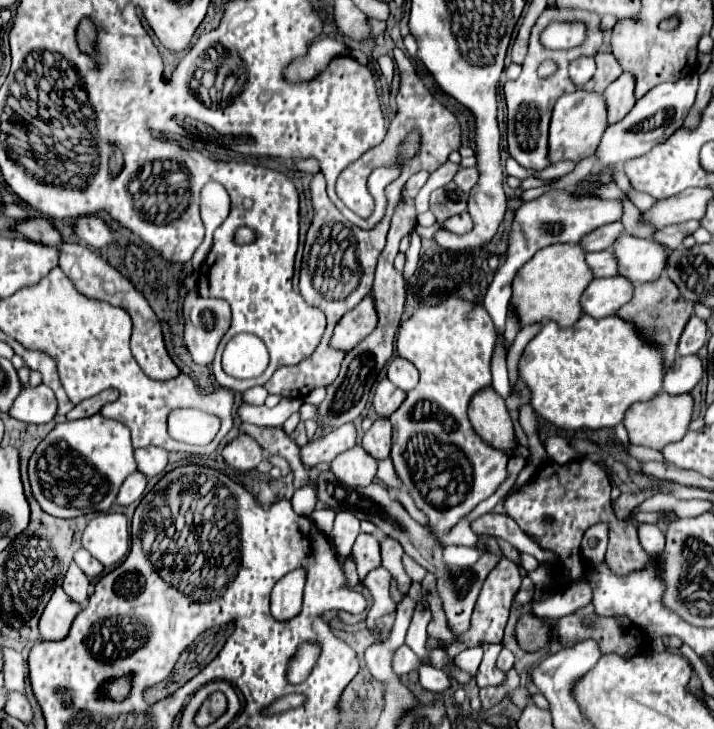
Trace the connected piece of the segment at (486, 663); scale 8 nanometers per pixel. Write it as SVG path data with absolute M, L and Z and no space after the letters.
M497 645L495 649L497 649L497 651L485 651L485 655L483 655L483 661L481 661L479 671L477 671L477 675L475 675L479 687L499 685L499 683L503 683L503 679L505 679L505 673L499 671L497 665L495 665L495 659L497 659L497 653L501 651L501 645Z

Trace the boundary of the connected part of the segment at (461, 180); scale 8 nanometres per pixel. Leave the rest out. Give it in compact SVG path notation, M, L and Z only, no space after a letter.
M471 167L471 169L461 169L461 171L455 175L453 181L455 181L465 193L469 193L471 187L477 183L477 179L479 179L479 171L477 171L475 167Z

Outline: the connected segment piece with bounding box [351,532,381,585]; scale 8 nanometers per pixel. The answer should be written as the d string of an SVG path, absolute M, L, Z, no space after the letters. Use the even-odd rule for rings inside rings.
M360 532L352 547L352 554L355 565L357 565L357 573L359 583L362 585L363 575L369 573L371 569L381 565L381 555L379 555L379 541L377 537L371 534Z

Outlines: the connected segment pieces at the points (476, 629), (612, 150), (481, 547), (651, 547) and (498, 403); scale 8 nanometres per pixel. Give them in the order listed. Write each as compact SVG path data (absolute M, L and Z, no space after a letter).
M503 557L499 561L499 565L495 565L495 569L487 575L487 579L483 583L483 589L481 589L481 593L477 597L477 603L475 603L475 609L473 609L473 615L471 615L471 625L469 625L467 633L455 635L455 639L451 643L445 643L443 645L445 653L453 659L463 649L469 649L469 647L475 647L475 645L483 645L483 643L501 643L503 629L507 625L507 617L509 617L509 611L511 611L511 603L513 603L513 597L515 597L519 585L521 585L519 567L511 559Z
M691 73L677 83L657 85L655 89L651 89L651 93L645 93L621 121L605 129L601 145L595 151L597 167L611 167L631 161L635 157L643 157L657 141L673 135L683 125L691 105L695 103L695 95L697 95L697 73Z
M479 541L475 547L453 547L453 549L443 549L443 561L451 567L471 567L479 557L487 551L487 545Z
M639 525L639 541L649 555L659 555L665 547L665 535L655 525Z
M493 389L479 391L469 403L469 421L483 441L495 445L495 449L503 449L507 457L515 457L519 441L499 393Z

